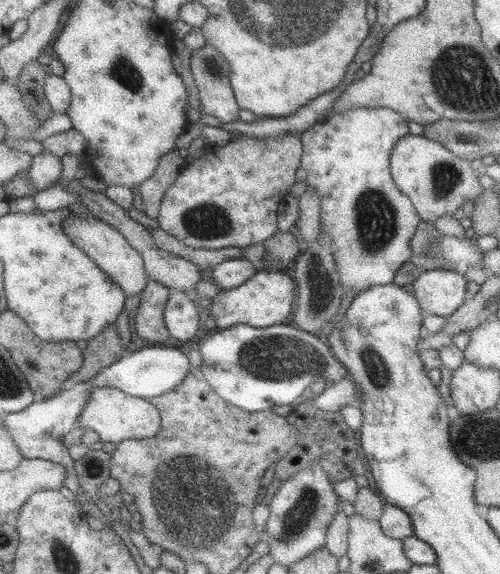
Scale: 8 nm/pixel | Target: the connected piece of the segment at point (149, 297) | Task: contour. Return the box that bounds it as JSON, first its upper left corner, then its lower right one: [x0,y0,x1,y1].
[134,279,172,343]

